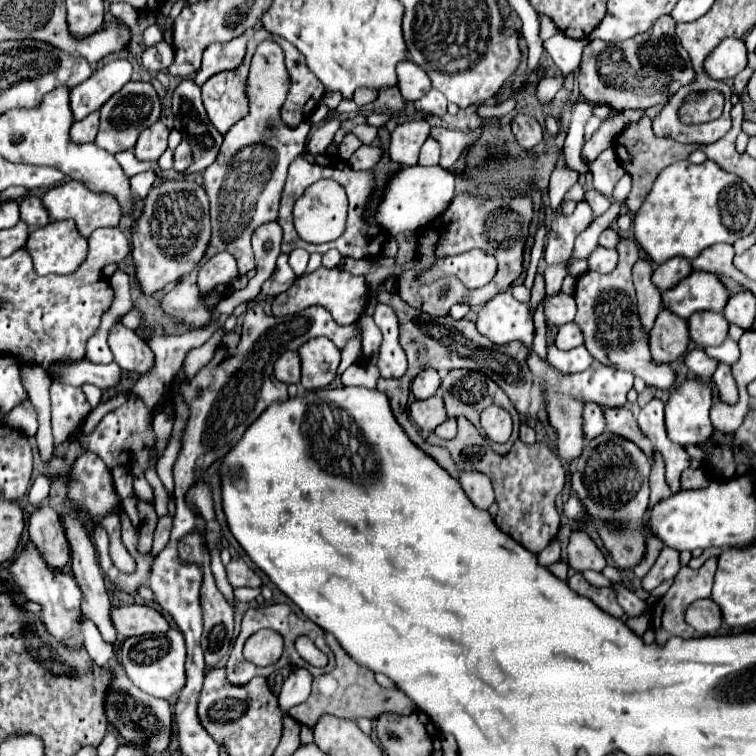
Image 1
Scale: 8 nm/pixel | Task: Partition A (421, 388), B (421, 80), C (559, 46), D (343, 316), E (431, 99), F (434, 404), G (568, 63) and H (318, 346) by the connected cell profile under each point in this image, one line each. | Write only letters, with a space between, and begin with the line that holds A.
A
B
C G
D
E
F
H

